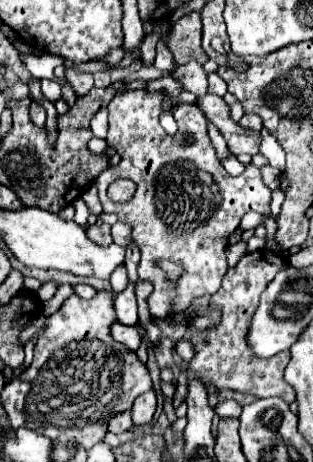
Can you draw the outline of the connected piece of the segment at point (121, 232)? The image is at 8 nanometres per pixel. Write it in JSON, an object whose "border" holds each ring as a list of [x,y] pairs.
{"border":[[[117,221],[117,224],[113,224],[111,228],[111,234],[113,234],[113,242],[115,244],[121,244],[121,246],[127,246],[131,242],[131,234],[129,234],[129,226],[123,224],[123,222]]]}

